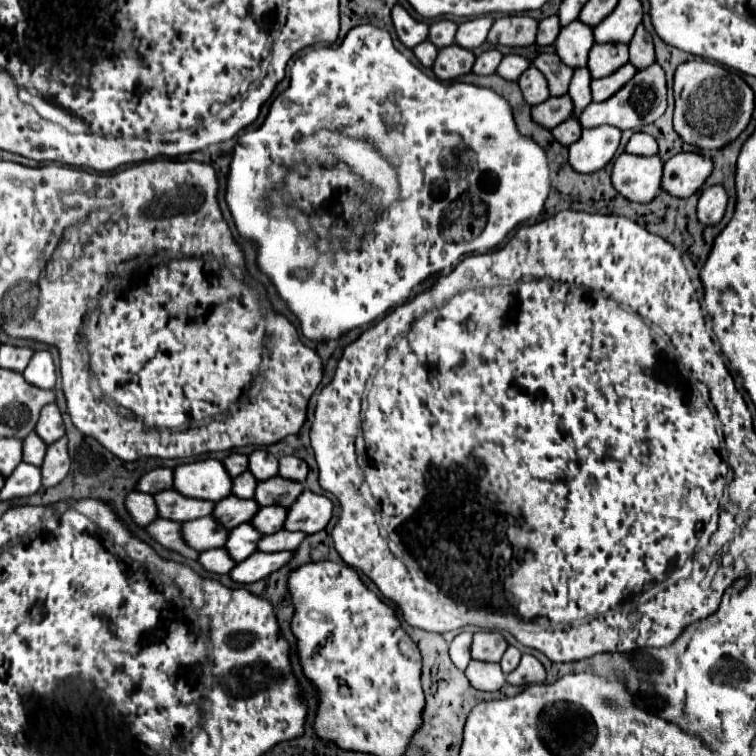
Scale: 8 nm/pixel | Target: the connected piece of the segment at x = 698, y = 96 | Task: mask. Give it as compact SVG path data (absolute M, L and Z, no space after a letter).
M693 59L677 67L673 95L673 129L683 143L695 145L699 151L727 147L747 127L753 113L753 91L743 77L733 69L703 59Z

